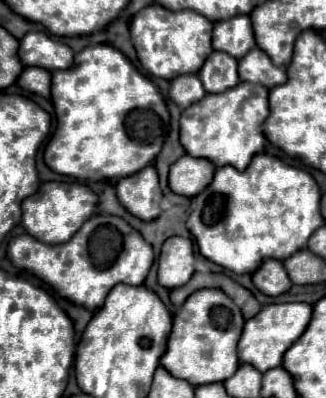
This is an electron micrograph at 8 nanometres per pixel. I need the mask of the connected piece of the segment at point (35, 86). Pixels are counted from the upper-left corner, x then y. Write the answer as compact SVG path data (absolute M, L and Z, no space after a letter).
M25 67L19 75L19 87L31 93L37 93L41 97L49 97L51 89L51 73L41 67Z

